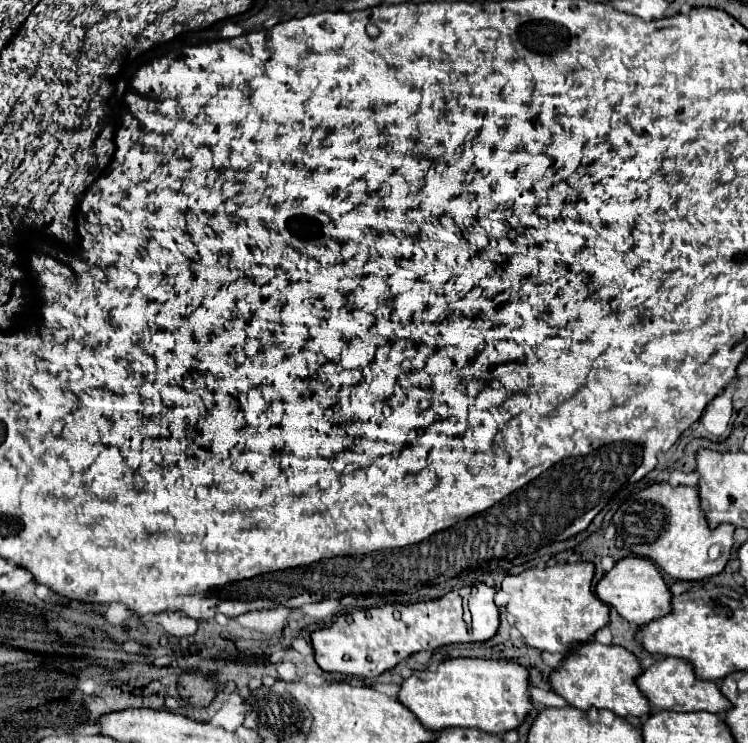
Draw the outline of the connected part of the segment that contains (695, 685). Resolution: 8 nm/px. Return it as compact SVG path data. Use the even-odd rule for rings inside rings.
M667 657L651 665L639 677L639 687L653 707L665 707L667 711L707 711L707 713L725 713L731 709L729 699L719 691L715 681L703 681L695 677L693 665L679 657Z

